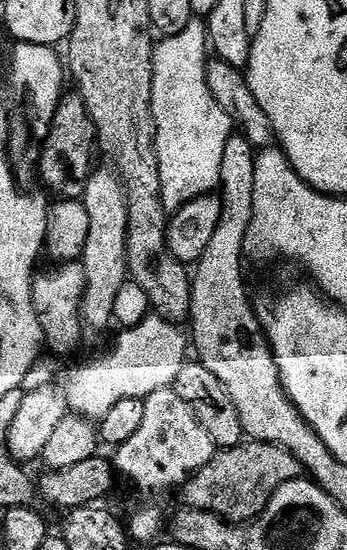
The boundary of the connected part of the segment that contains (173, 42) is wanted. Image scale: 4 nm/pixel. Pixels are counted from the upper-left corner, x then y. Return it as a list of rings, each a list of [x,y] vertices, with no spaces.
[[[192,19],[181,34],[160,39],[154,49],[155,92],[151,96],[151,113],[155,119],[155,149],[161,174],[161,198],[168,213],[173,214],[198,196],[218,189],[221,154],[233,134],[233,125],[229,114],[209,94],[209,41],[207,25],[202,19]]]

